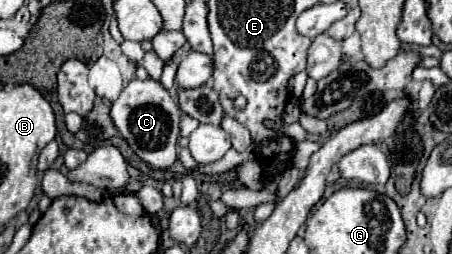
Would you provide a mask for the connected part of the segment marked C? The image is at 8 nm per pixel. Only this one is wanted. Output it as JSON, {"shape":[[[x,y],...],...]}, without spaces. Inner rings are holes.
{"shape":[[[132,78],[128,86],[122,90],[120,98],[112,104],[110,116],[114,120],[114,126],[122,134],[122,138],[128,142],[128,146],[136,152],[140,160],[146,164],[168,170],[178,154],[176,154],[176,142],[178,140],[166,140],[164,138],[178,138],[180,136],[180,108],[178,102],[168,94],[168,90],[156,82],[156,80],[138,80]]]}

